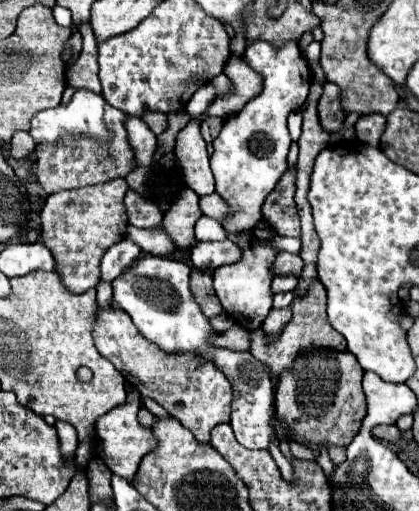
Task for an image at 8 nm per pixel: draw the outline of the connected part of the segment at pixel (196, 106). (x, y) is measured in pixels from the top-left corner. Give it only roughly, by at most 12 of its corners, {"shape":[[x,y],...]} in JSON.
{"shape":[[202,85],[186,103],[191,117],[203,116],[214,97]]}

